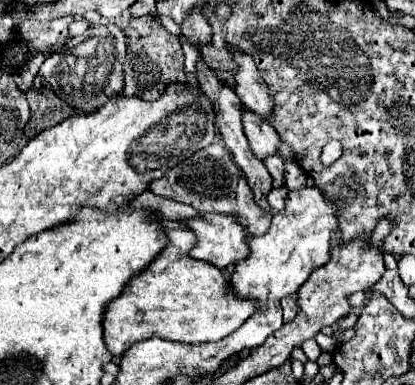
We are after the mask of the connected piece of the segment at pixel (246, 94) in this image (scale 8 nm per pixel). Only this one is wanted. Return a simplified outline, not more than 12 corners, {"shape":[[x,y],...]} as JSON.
{"shape":[[232,52],[238,98],[266,118],[272,98],[252,56]]}

